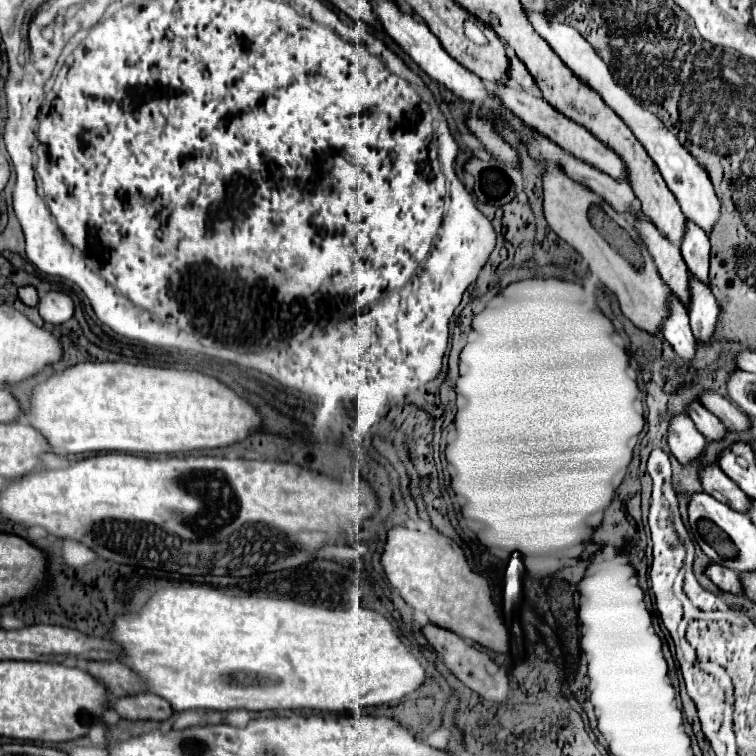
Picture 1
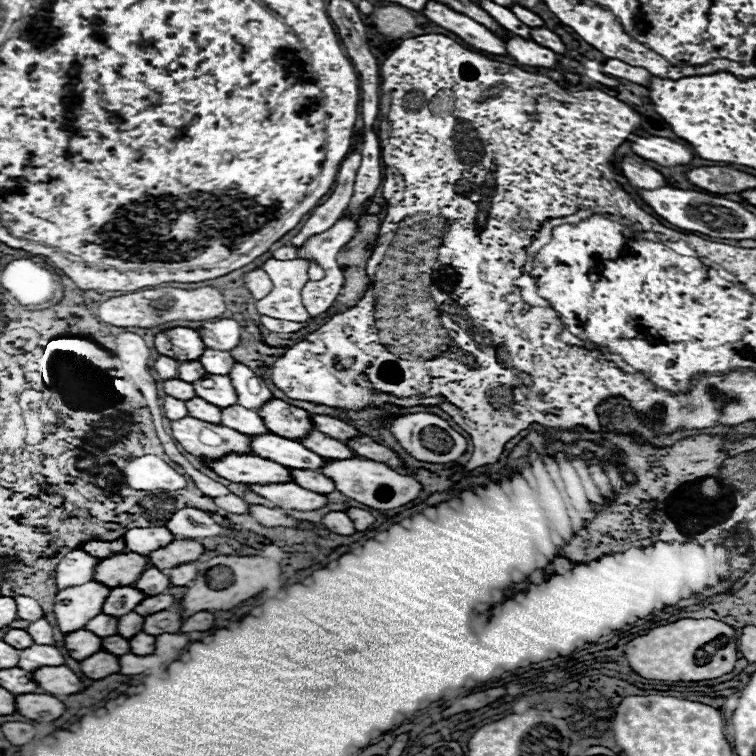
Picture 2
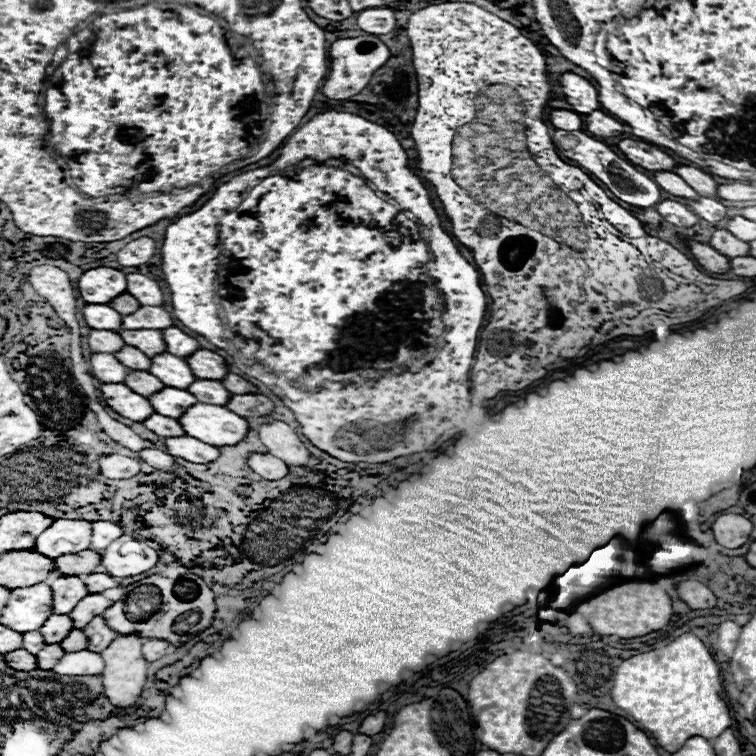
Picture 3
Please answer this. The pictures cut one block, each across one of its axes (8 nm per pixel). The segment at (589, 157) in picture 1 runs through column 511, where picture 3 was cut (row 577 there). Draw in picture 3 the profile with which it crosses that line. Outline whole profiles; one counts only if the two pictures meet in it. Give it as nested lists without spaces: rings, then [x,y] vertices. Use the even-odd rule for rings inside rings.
[[[88,574],[88,576],[84,576],[82,580],[84,580],[84,584],[86,584],[86,590],[92,592],[92,594],[94,594],[94,592],[104,592],[106,588],[114,588],[114,586],[116,586],[114,578],[108,576],[108,574]]]

